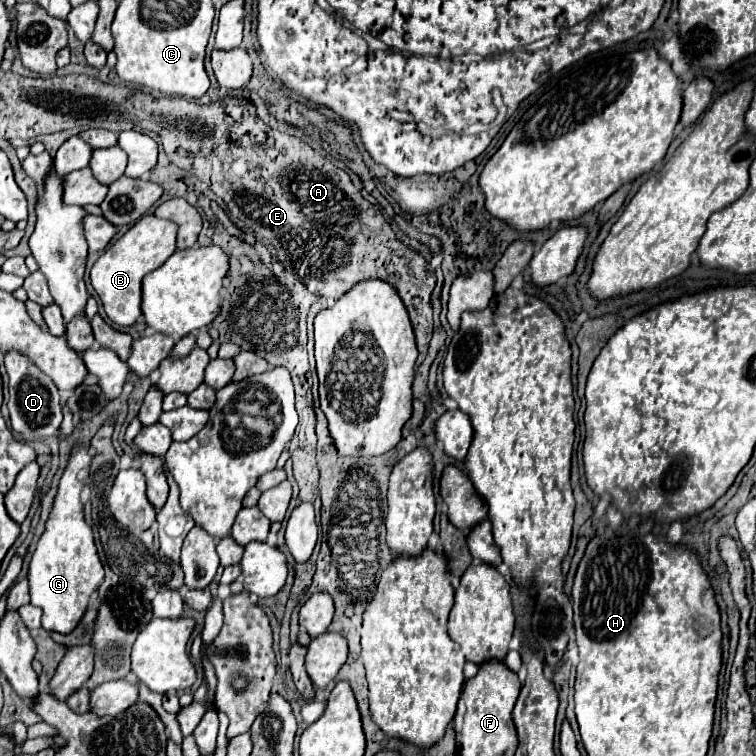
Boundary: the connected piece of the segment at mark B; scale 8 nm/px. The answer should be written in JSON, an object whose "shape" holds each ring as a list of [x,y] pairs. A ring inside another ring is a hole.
{"shape":[[[143,216],[129,228],[113,246],[109,246],[91,268],[91,284],[101,298],[105,314],[119,326],[133,326],[141,316],[141,280],[145,274],[157,270],[175,252],[177,224],[157,216]]]}

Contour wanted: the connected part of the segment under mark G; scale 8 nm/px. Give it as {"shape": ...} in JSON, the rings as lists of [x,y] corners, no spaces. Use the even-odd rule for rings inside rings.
{"shape":[[[77,446],[59,482],[59,492],[55,498],[53,512],[47,520],[47,528],[29,564],[31,604],[43,610],[41,626],[47,632],[59,632],[59,634],[73,632],[89,606],[89,596],[103,582],[103,564],[97,556],[93,532],[83,518],[83,504],[79,500],[83,484],[77,480],[77,474],[83,468],[87,468],[87,464],[91,464],[89,450]]]}

